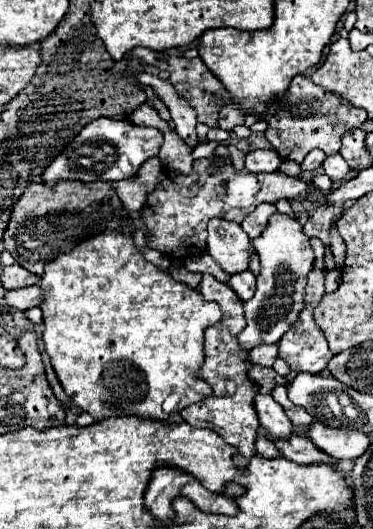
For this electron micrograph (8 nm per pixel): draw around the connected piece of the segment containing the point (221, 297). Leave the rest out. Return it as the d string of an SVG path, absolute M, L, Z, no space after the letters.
M202 274L202 282L200 282L198 290L206 300L214 300L222 308L222 320L218 324L206 328L206 342L204 342L206 362L198 372L198 376L204 378L214 388L214 394L206 400L200 400L200 402L184 408L180 412L180 416L182 416L182 420L190 422L192 426L214 428L214 432L218 432L224 438L224 442L238 448L238 454L234 456L234 464L240 470L246 470L244 466L248 466L250 458L258 454L254 448L254 442L258 436L260 422L258 422L258 414L254 410L254 396L258 394L258 388L254 386L254 382L250 382L250 378L246 378L246 370L250 370L250 366L254 366L254 364L248 360L250 352L242 350L240 342L236 340L236 334L240 334L246 326L242 300L228 284L216 280L210 274Z

